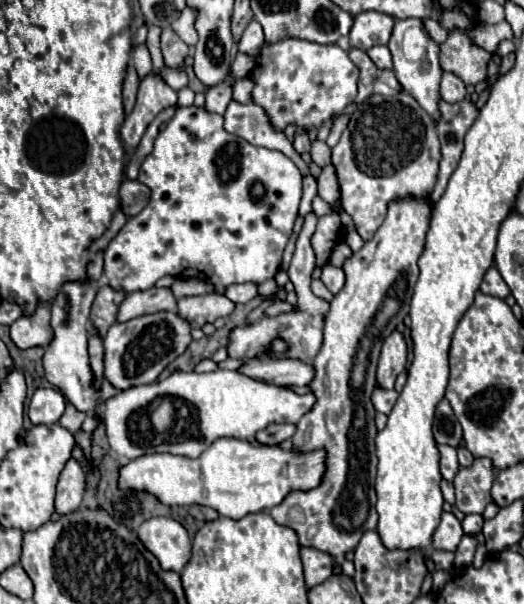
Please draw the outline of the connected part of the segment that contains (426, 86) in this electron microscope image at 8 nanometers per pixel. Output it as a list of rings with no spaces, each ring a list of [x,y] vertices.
[[[405,18],[405,20],[395,20],[395,28],[393,28],[393,36],[391,36],[391,42],[389,42],[389,50],[391,50],[391,56],[393,56],[393,70],[395,70],[395,76],[399,80],[399,84],[403,86],[405,92],[409,92],[419,104],[423,110],[429,112],[429,116],[437,122],[441,118],[441,112],[439,112],[439,100],[441,100],[441,94],[439,94],[439,82],[441,82],[441,74],[443,70],[439,70],[439,46],[427,36],[427,42],[423,44],[421,52],[417,56],[409,56],[411,52],[407,52],[407,30],[425,30],[423,28],[423,22],[421,20],[415,20],[415,18]]]

